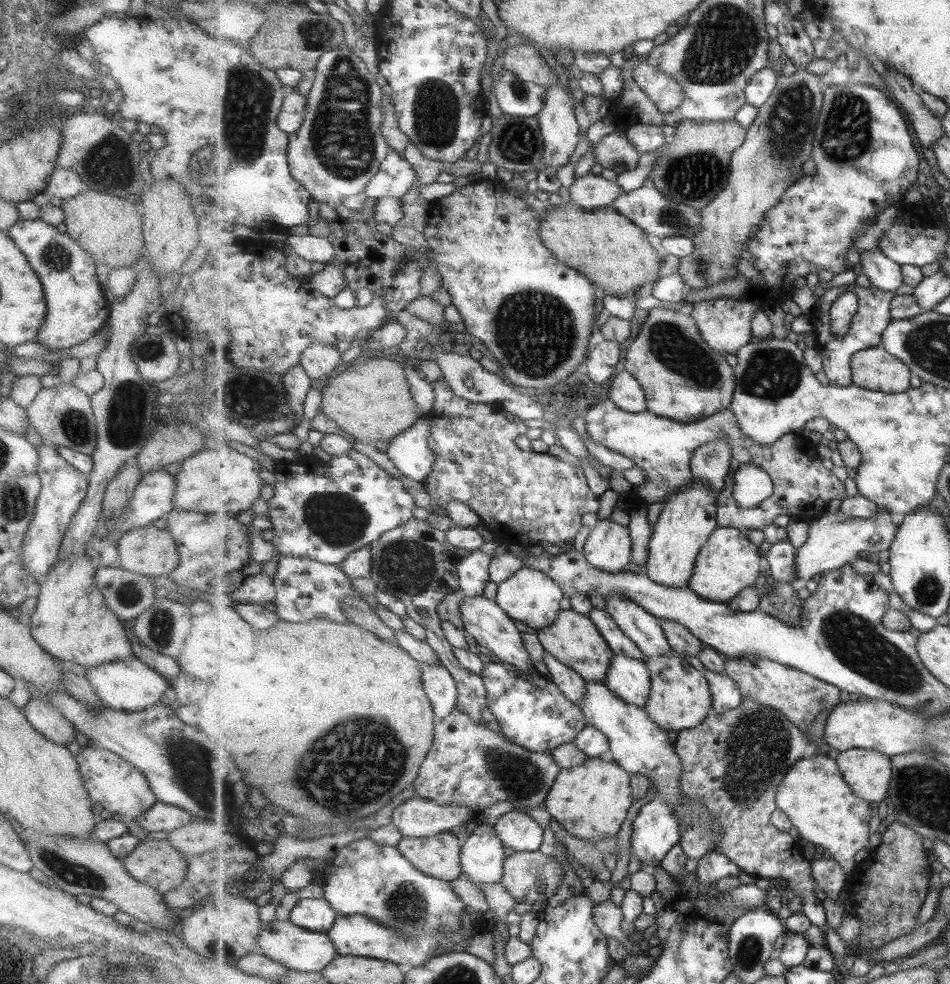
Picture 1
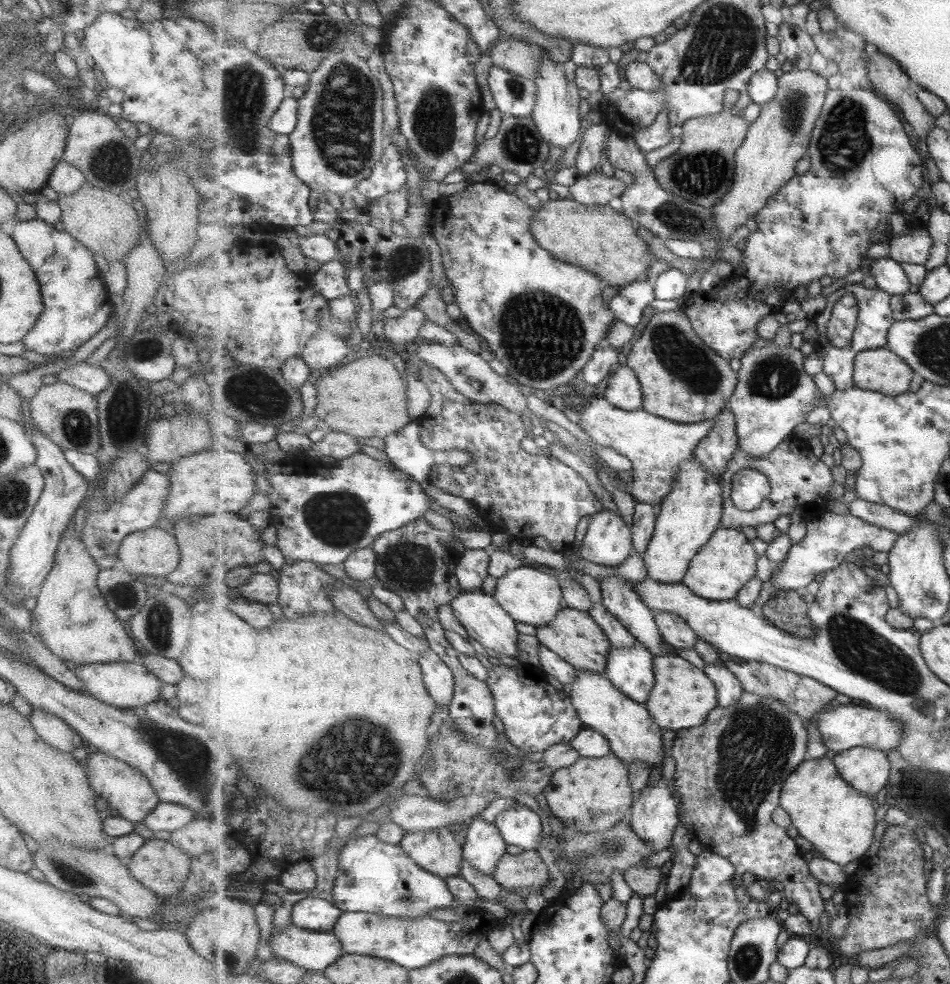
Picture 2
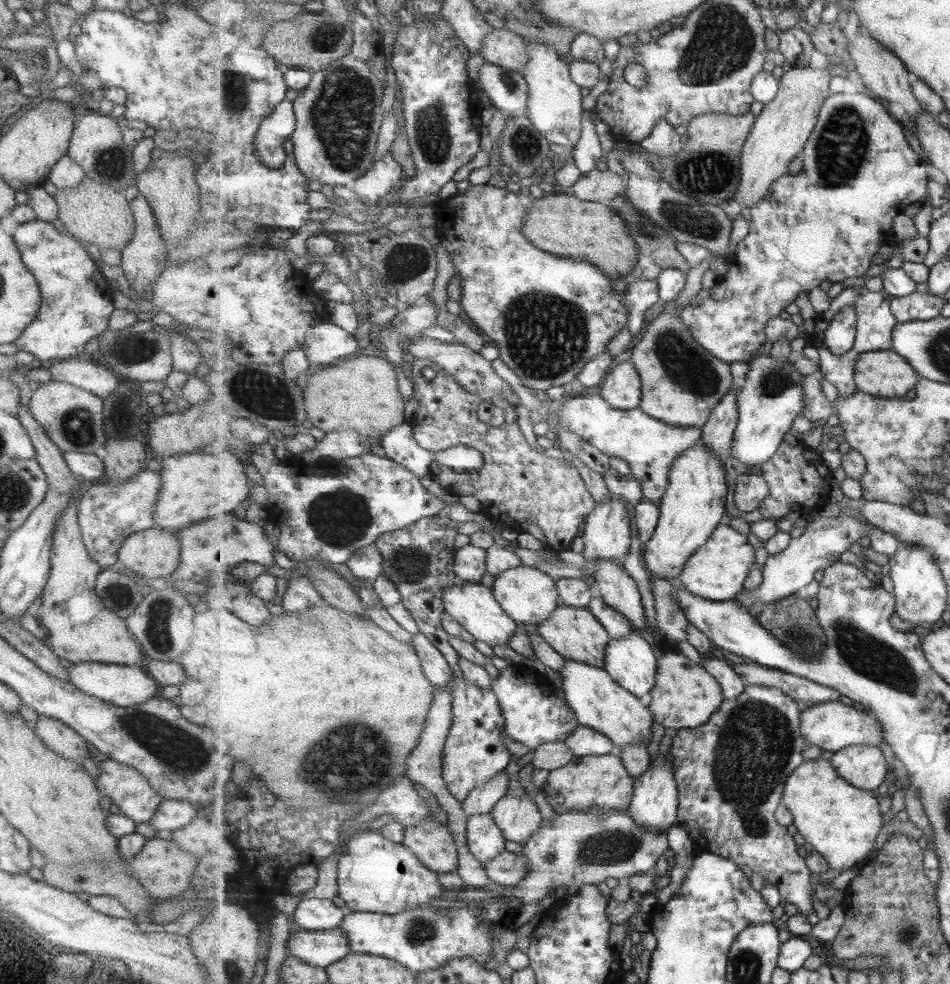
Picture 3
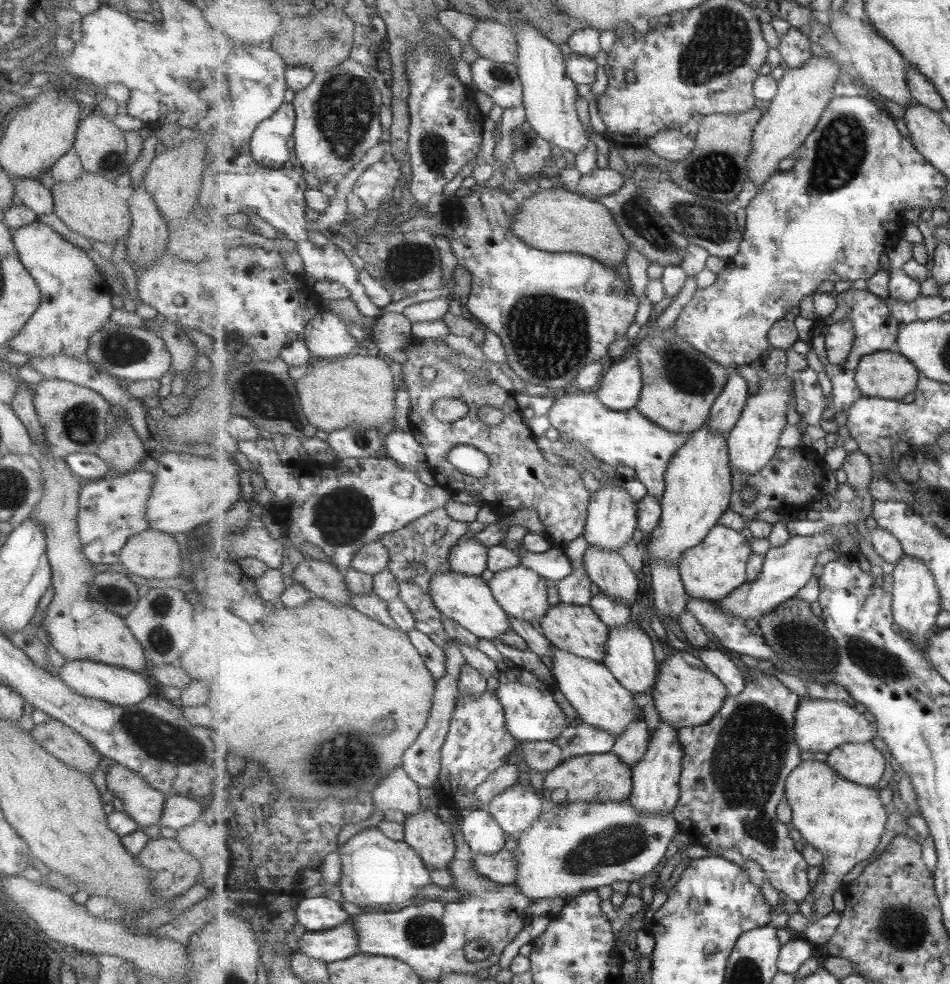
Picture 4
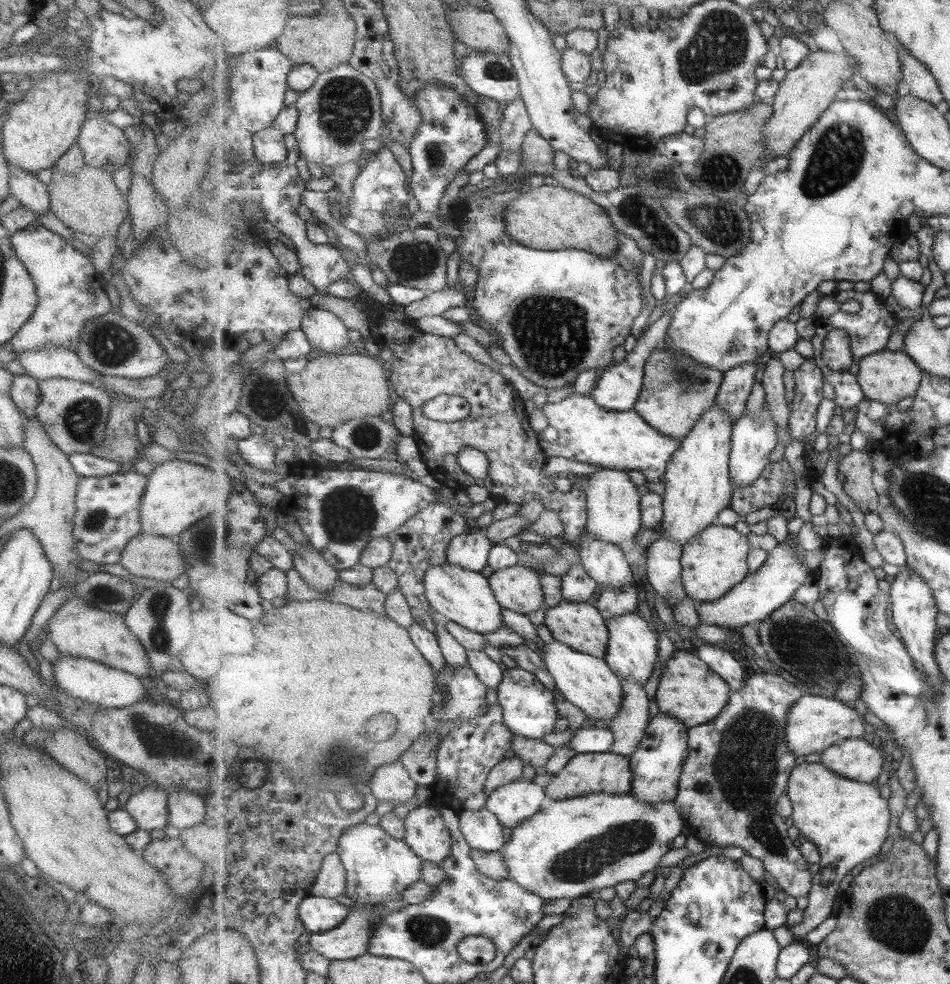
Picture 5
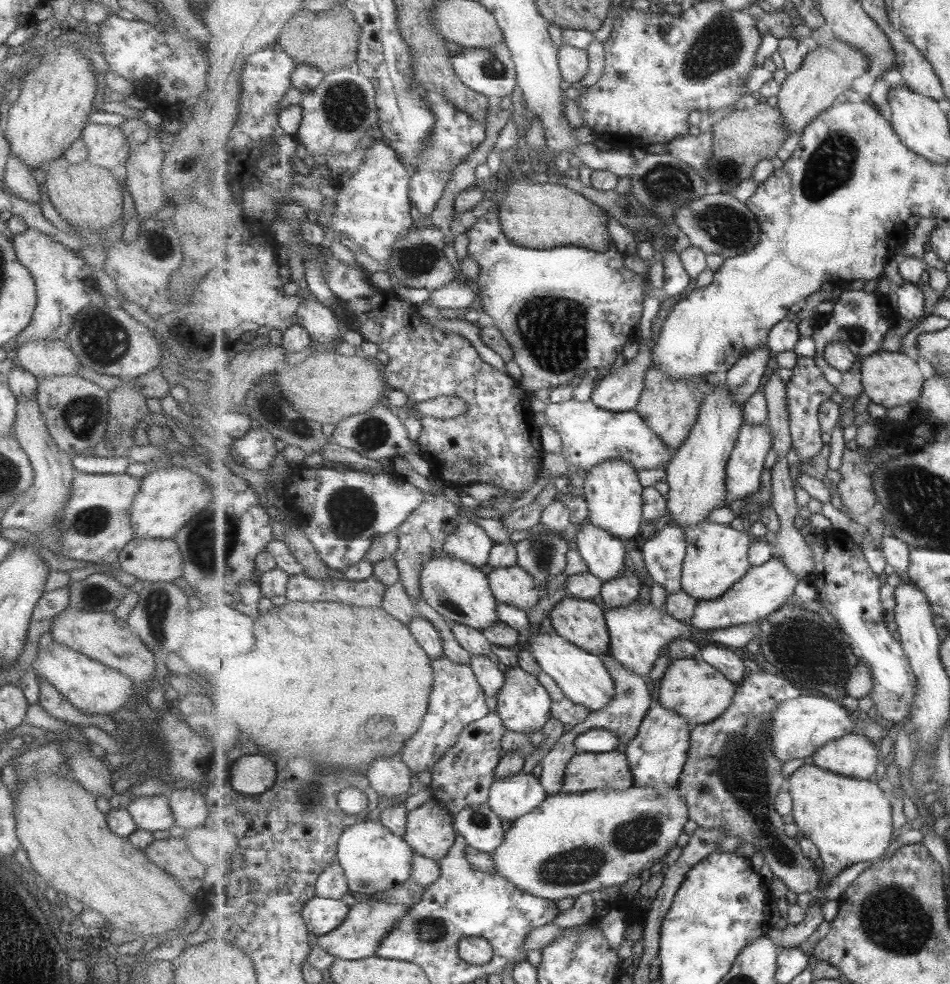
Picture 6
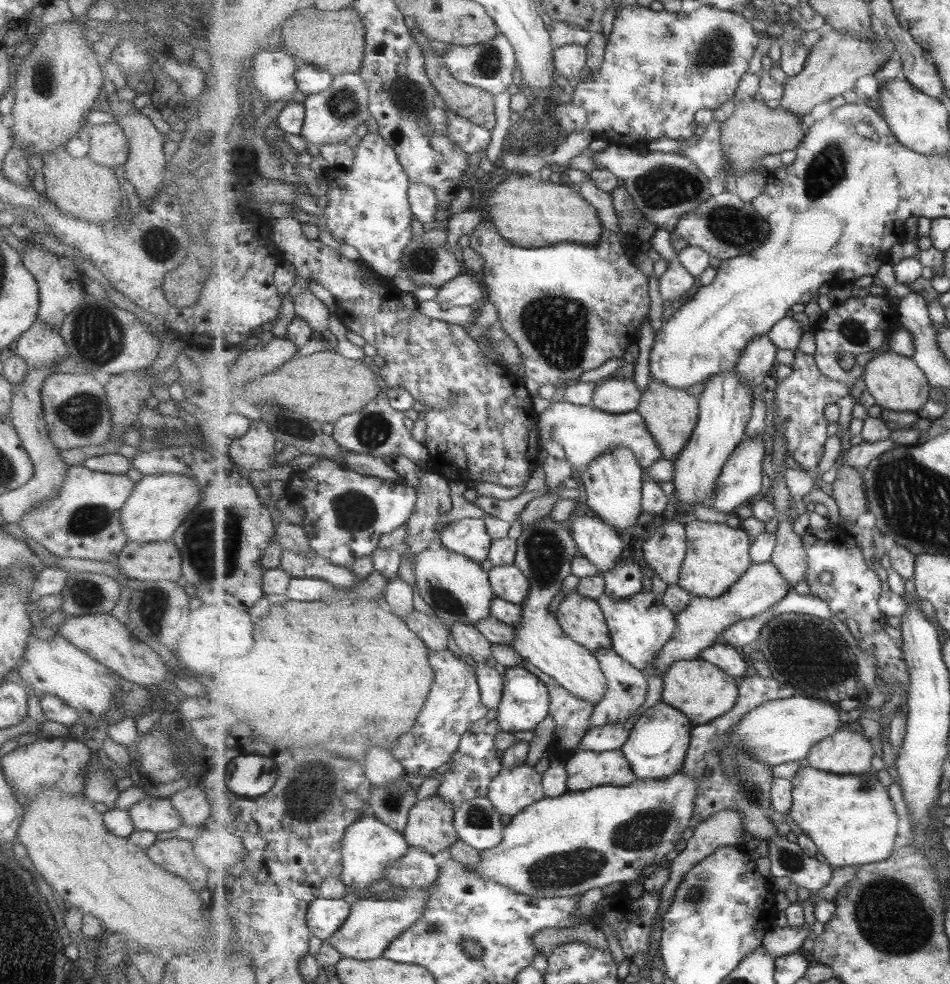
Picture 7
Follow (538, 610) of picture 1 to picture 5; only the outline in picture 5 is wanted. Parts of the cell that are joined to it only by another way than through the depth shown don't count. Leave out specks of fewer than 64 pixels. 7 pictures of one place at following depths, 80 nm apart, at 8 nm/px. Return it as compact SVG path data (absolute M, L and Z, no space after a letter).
M519 564L494 571L489 579L503 609L527 615L545 606L541 574L535 569Z

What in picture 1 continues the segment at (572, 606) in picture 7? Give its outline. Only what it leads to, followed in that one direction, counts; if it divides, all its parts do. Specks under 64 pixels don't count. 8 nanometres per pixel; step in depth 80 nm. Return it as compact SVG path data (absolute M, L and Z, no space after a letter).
M570 608L561 612L553 625L539 629L537 633L548 654L570 666L587 682L606 682L615 654L588 615L579 614Z

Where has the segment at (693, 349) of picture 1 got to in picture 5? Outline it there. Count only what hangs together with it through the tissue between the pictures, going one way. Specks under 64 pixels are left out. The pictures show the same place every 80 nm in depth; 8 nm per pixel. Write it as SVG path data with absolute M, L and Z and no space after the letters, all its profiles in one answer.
M663 345L655 348L647 360L643 393L634 409L663 434L683 440L703 414L716 405L724 379L725 373L722 370L701 366L686 354L671 356Z

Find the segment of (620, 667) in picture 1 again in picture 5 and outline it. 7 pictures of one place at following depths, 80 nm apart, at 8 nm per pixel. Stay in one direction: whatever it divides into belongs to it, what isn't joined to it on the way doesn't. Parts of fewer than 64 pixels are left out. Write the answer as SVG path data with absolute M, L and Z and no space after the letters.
M630 612L623 616L616 616L607 620L610 628L610 641L608 642L607 664L614 670L620 678L629 682L638 682L645 686L653 672L655 672L655 662L660 658L659 633L670 627L663 624L654 612L651 624L647 623L637 612Z

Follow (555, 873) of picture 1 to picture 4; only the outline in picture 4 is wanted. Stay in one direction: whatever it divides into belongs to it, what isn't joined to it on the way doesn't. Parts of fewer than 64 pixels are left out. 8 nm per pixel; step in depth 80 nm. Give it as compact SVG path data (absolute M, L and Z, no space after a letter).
M503 849L495 855L477 855L474 860L477 872L483 877L499 884L516 884L519 868L513 851Z

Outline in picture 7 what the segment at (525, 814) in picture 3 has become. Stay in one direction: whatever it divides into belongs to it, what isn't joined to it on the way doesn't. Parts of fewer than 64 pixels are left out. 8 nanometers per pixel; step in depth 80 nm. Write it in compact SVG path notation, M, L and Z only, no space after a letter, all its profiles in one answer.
M526 764L511 770L503 769L493 779L488 793L497 812L511 818L546 797L542 775Z

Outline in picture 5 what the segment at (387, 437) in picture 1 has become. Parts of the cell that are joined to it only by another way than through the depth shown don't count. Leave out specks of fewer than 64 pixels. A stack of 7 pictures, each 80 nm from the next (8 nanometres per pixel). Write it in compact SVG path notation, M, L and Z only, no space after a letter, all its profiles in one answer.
M359 352L353 355L314 354L301 372L289 373L287 380L293 398L299 402L305 416L319 426L329 426L333 430L354 418L365 416L390 416L395 394L390 381L390 370L377 356L372 357Z

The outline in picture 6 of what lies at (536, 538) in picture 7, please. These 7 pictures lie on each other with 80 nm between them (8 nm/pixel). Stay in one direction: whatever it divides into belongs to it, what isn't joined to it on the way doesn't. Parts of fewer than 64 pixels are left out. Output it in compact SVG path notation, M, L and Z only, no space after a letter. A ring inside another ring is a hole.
M542 525L538 528L531 529L532 537L527 540L516 542L518 550L518 565L522 566L535 580L538 582L539 588L542 590L547 580L561 574L567 566L567 552L574 547L574 541L571 536L557 535L554 531L544 530ZM537 628L529 634L531 637L529 637L529 644L525 646L525 649L529 649L543 670L548 672L555 682L558 682L559 688L562 688L567 698L590 708L591 713L603 710L605 706L611 704L616 697L615 679L603 657L583 650L582 647L557 634L556 631L541 633Z

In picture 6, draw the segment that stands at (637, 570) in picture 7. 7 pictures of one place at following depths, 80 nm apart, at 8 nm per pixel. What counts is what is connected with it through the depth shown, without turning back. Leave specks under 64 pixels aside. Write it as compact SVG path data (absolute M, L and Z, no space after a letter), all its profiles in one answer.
M627 568L619 578L604 581L600 594L607 609L629 607L639 601L642 579L635 570Z

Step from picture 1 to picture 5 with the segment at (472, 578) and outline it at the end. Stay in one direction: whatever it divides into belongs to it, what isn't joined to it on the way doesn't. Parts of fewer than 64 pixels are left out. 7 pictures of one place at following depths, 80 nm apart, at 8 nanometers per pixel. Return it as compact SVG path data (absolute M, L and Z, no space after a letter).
M470 525L466 532L451 541L448 562L473 572L481 572L487 568L493 547L484 529Z

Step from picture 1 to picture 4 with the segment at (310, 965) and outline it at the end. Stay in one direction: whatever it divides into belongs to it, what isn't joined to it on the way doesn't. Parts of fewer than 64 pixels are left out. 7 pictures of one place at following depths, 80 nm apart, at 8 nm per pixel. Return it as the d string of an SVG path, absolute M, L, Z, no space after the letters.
M352 919L343 923L337 928L325 930L321 932L306 931L306 933L298 940L301 953L322 960L323 962L331 963L354 957L359 954L359 931L355 931L354 922Z

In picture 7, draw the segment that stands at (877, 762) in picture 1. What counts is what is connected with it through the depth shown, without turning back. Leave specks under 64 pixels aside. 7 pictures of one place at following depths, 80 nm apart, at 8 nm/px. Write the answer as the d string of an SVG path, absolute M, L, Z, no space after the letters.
M846 725L816 744L807 760L812 767L828 773L865 774L873 772L873 747L858 728Z

